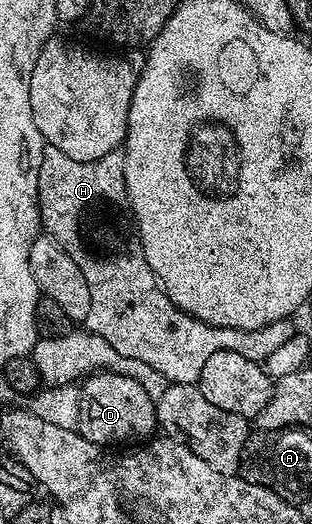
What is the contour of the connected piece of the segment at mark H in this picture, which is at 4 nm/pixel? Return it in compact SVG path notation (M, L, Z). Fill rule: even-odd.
M46 145L43 151L43 163L39 167L39 199L37 200L37 205L44 208L45 219L48 222L49 229L53 229L53 233L57 233L57 237L61 237L63 251L67 251L67 255L71 255L71 259L75 259L75 264L78 265L79 271L83 271L83 279L87 279L87 283L91 287L91 295L93 296L92 331L104 334L107 343L111 343L111 346L115 347L115 350L119 351L119 354L125 355L128 358L139 359L140 362L155 367L155 371L159 375L165 376L170 383L174 385L178 385L179 383L196 385L203 371L203 363L207 363L207 359L211 359L211 355L215 355L215 351L223 351L224 349L239 351L239 355L247 355L247 359L258 363L264 362L279 347L288 345L295 334L295 329L289 326L290 322L288 320L276 321L262 329L228 329L227 327L215 327L214 325L203 323L191 315L187 315L182 309L175 307L175 303L171 303L169 296L161 291L161 286L157 283L157 277L151 271L151 267L143 255L141 239L137 236L135 222L129 208L129 196L127 195L127 183L125 182L125 154L121 149L116 149L107 155L103 155L103 159L99 159L98 161L76 161L67 155L63 155L63 151L59 151L59 147Z

